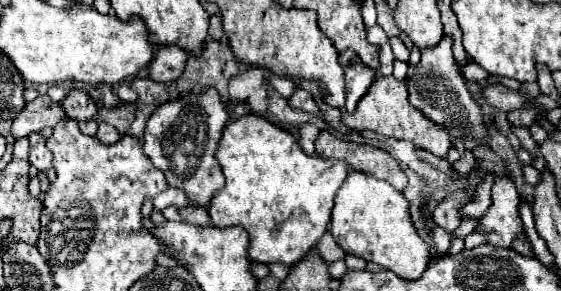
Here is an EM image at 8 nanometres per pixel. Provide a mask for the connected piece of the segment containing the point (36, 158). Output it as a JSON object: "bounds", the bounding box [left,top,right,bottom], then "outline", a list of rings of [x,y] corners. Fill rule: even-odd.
{"bounds":[30,132,52,172],"outline":[[[32,132],[30,136],[30,164],[36,166],[42,172],[48,172],[52,166],[52,152],[46,146],[46,138],[42,138],[38,132]]]}

